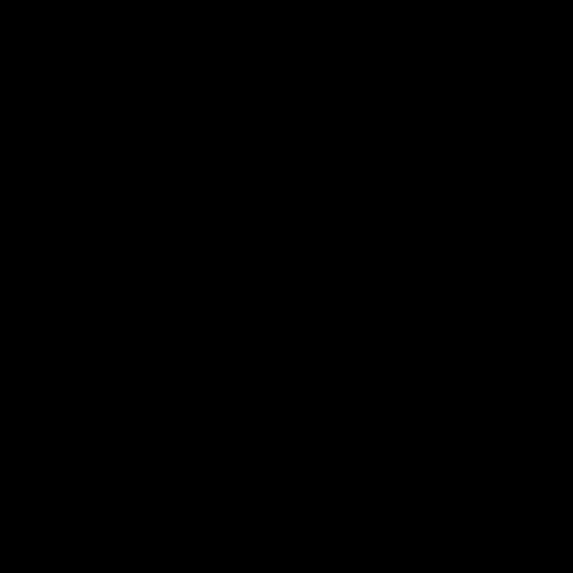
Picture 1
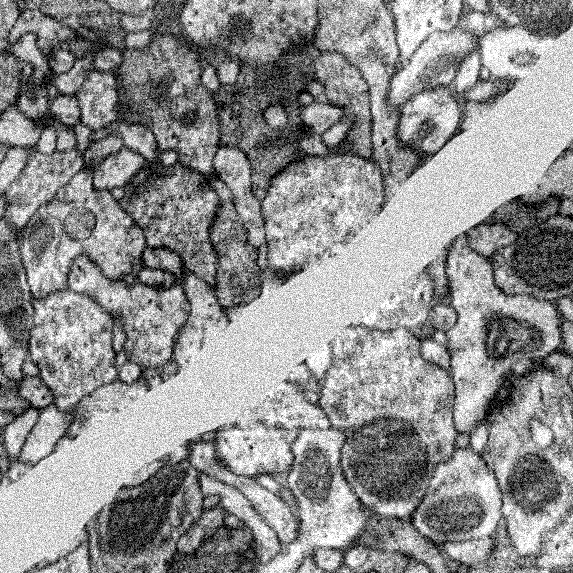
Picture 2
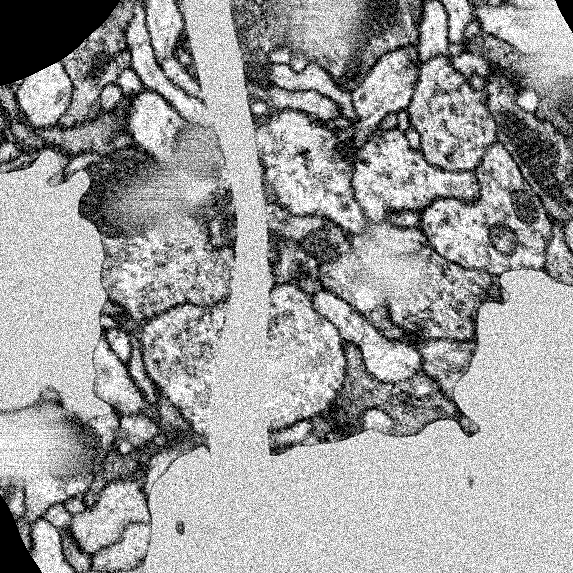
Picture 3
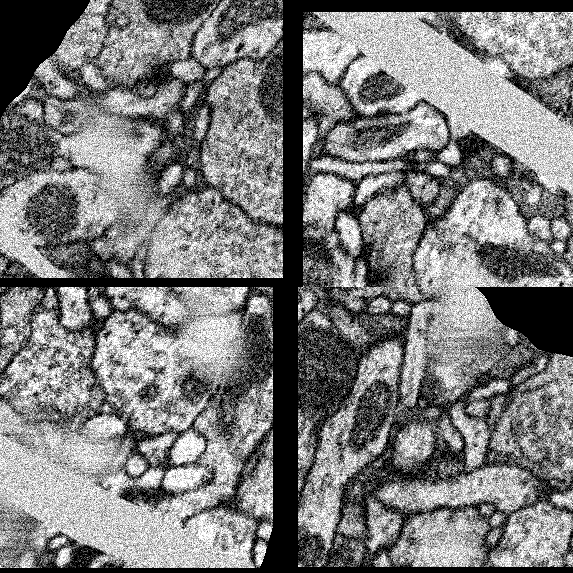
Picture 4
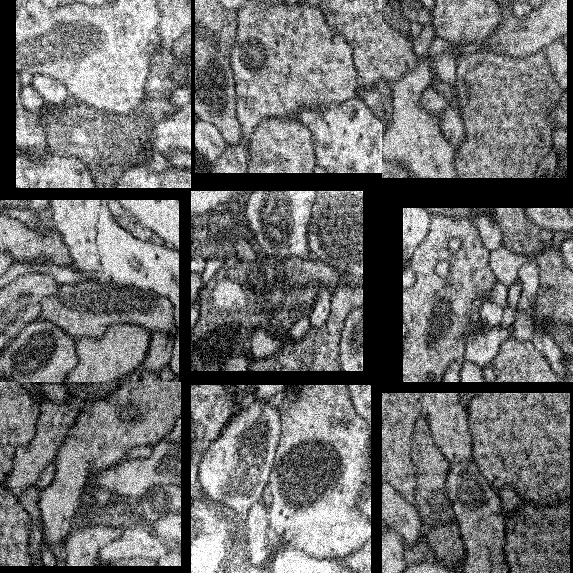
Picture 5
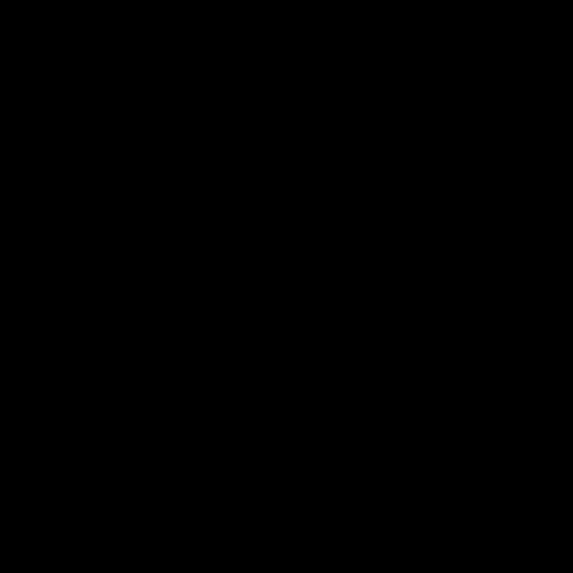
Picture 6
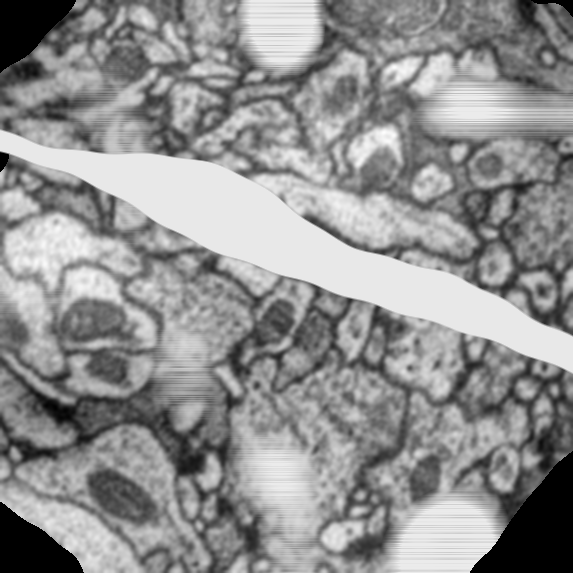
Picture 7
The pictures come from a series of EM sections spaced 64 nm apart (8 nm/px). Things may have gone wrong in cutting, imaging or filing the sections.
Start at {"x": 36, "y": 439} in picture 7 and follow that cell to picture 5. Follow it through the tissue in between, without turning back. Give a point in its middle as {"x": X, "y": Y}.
{"x": 6, "y": 233}

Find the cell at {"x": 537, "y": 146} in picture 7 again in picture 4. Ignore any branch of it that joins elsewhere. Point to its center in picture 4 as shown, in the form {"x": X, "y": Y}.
{"x": 479, "y": 407}

